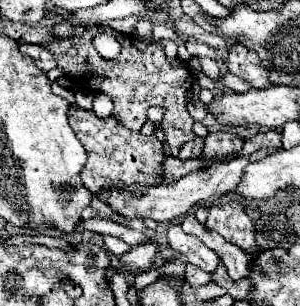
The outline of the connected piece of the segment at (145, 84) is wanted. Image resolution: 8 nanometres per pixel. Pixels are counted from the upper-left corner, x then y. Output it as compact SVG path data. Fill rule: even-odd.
M91 27L85 31L85 35L73 37L67 45L67 41L51 41L47 45L49 53L55 55L57 59L57 69L67 77L69 85L73 89L79 89L83 93L103 93L107 97L113 99L113 117L125 125L131 131L139 131L147 119L147 107L163 107L165 115L163 115L163 131L167 137L167 143L171 147L171 153L177 157L179 149L183 143L195 139L193 133L193 119L187 111L187 95L191 91L191 87L195 85L195 75L191 73L189 65L181 59L171 59L163 53L163 47L159 41L147 41L147 39L139 39L135 35L121 35L109 27ZM107 31L111 35L117 37L117 41L121 43L121 53L119 57L105 61L101 59L99 53L91 45L91 39L95 37L95 33Z

